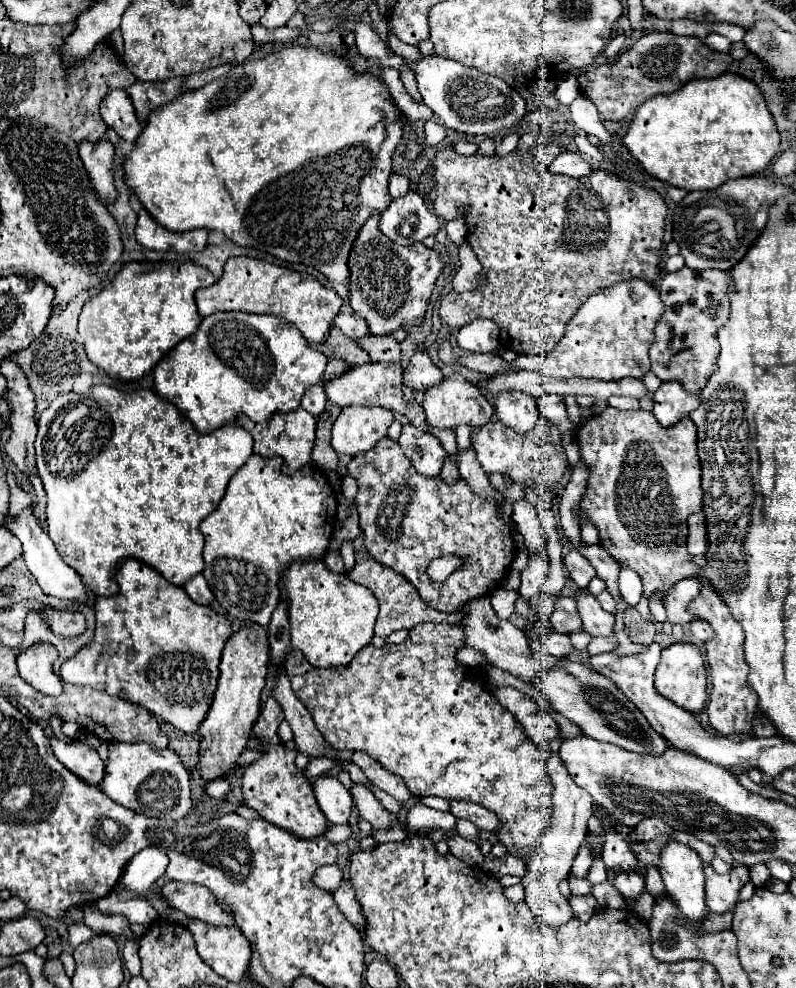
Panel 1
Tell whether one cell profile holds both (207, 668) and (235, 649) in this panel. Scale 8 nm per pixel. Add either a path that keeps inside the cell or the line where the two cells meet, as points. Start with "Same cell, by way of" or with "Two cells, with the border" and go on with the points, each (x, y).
Two cells, with the border (198, 735), (200, 725), (204, 722), (212, 706), (212, 701), (218, 688), (222, 651), (226, 641), (233, 633)

